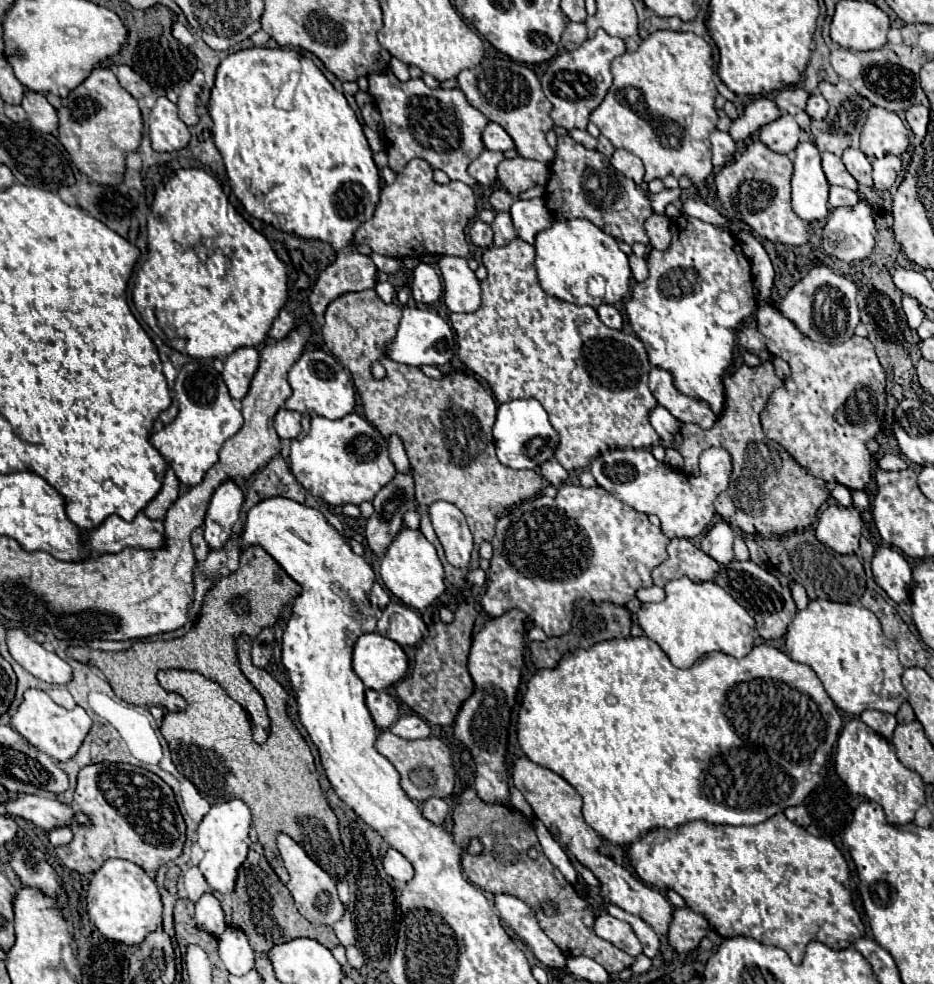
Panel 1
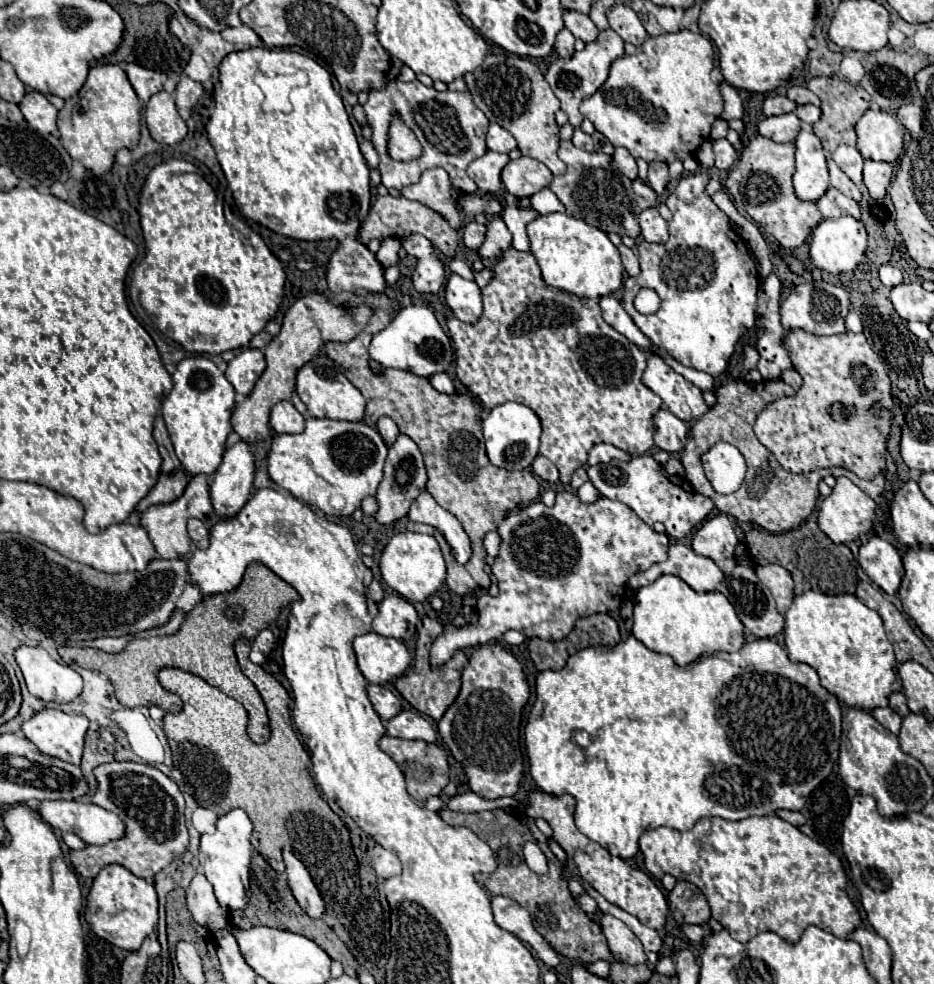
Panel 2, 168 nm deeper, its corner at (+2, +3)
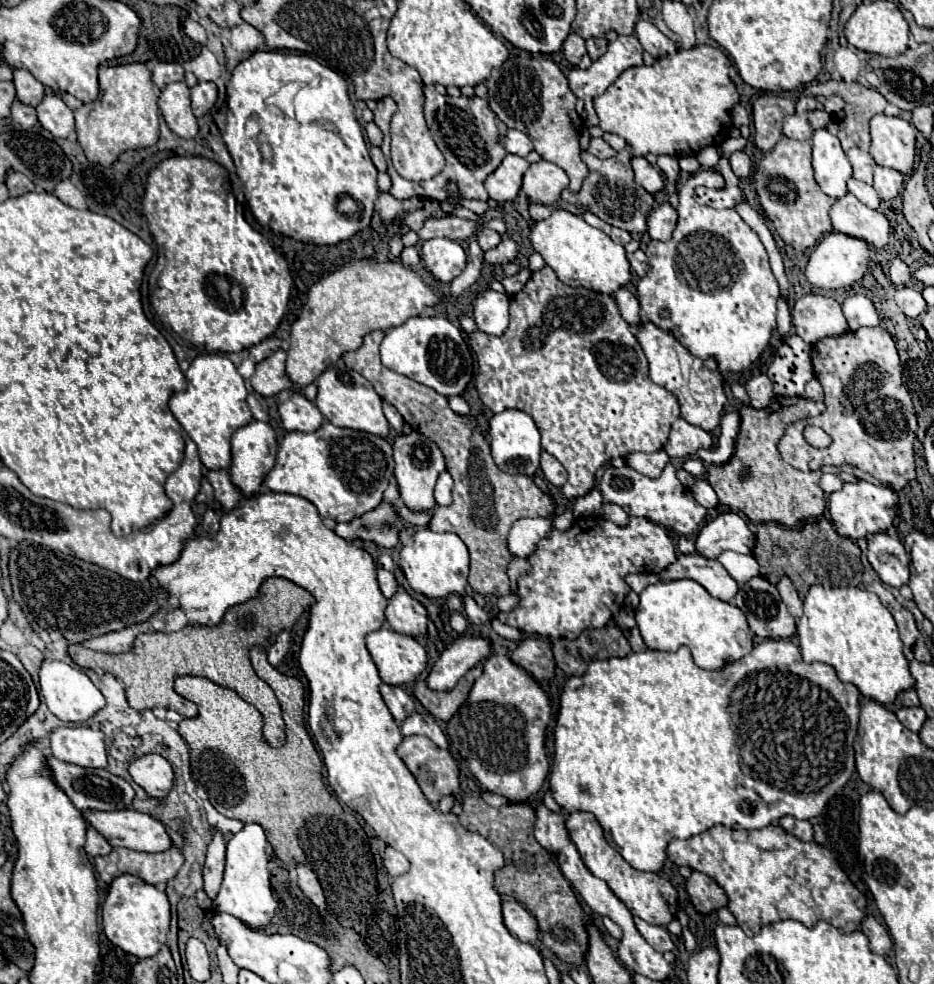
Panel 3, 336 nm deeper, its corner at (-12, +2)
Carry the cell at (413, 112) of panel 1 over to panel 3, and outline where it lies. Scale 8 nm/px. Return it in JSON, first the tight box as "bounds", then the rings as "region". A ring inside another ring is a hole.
{"bounds":[374,87,506,201],"region":[[[424,87],[424,97],[426,97],[426,105],[424,105],[424,115],[426,115],[426,125],[430,129],[432,139],[436,141],[438,149],[442,151],[444,159],[446,159],[446,167],[442,169],[440,175],[436,175],[434,179],[426,181],[426,183],[414,183],[414,181],[406,181],[402,179],[390,161],[390,119],[396,111],[396,103],[386,97],[378,101],[378,107],[374,109],[374,123],[382,129],[384,133],[384,143],[382,143],[382,153],[388,161],[388,175],[392,179],[392,189],[390,195],[394,195],[396,199],[410,199],[410,197],[420,197],[420,199],[434,199],[434,201],[446,201],[448,193],[446,193],[446,185],[448,181],[454,181],[458,185],[458,195],[464,199],[480,199],[480,201],[488,201],[488,193],[484,189],[484,179],[496,171],[496,167],[502,163],[502,159],[506,157],[506,149],[502,147],[500,135],[502,135],[502,123],[500,119],[494,115],[494,111],[490,111],[488,101],[480,99],[480,97],[450,97],[450,95],[440,95],[434,87]]]}

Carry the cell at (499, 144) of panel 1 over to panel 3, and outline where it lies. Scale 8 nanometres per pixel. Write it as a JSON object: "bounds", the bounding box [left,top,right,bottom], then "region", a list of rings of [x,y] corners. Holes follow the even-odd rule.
{"bounds":[504,129,534,157],"region":[[[508,129],[506,137],[504,137],[504,149],[508,153],[514,153],[514,155],[520,155],[520,157],[526,157],[534,145],[530,141],[530,137],[518,129]]]}

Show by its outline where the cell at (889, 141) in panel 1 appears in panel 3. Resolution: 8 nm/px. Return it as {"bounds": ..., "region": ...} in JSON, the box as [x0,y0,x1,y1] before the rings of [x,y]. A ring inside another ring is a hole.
{"bounds":[870,115,916,175],"region":[[[876,115],[870,121],[870,155],[882,167],[910,175],[916,157],[916,127],[900,117]]]}

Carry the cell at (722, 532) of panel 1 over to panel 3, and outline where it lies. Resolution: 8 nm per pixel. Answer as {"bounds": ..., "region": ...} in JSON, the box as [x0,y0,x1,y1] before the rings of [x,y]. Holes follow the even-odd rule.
{"bounds":[694,511,756,559],"region":[[[728,511],[710,519],[696,535],[694,545],[708,559],[716,559],[722,551],[750,555],[756,547],[756,537],[738,513]]]}

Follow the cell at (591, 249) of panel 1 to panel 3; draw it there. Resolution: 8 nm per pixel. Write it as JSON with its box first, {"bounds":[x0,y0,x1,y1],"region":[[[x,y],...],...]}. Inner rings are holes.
{"bounds":[528,209,632,293],"region":[[[554,209],[552,215],[544,221],[538,221],[528,235],[528,241],[536,253],[542,255],[546,265],[554,269],[558,279],[570,287],[586,287],[602,293],[616,293],[624,287],[632,273],[622,245],[614,243],[600,229],[590,227],[580,215],[574,215],[564,209]]]}

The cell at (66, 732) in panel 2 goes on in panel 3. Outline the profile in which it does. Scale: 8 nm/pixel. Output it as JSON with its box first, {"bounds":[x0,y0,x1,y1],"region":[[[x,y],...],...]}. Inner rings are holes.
{"bounds":[50,725,106,769],"region":[[[66,725],[54,729],[50,735],[52,755],[60,761],[100,769],[106,767],[106,747],[104,733],[84,725]]]}

